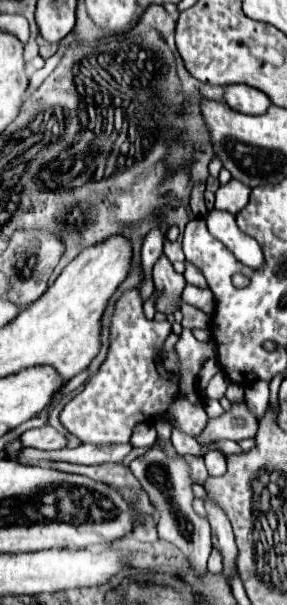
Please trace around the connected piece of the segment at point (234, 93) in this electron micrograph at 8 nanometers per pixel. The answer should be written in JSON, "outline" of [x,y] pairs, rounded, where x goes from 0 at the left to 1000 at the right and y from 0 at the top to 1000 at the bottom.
{"outline":[[[847,139],[784,142],[784,169],[819,185],[868,188],[868,192],[909,192],[944,175],[944,165],[909,149],[889,149]]]}

